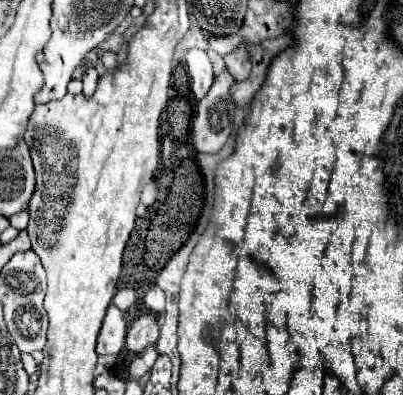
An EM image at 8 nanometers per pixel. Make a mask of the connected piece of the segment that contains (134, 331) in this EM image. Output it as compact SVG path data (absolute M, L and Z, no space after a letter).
M140 315L132 319L128 327L130 337L130 353L142 353L148 345L154 345L158 341L158 321L154 315Z

